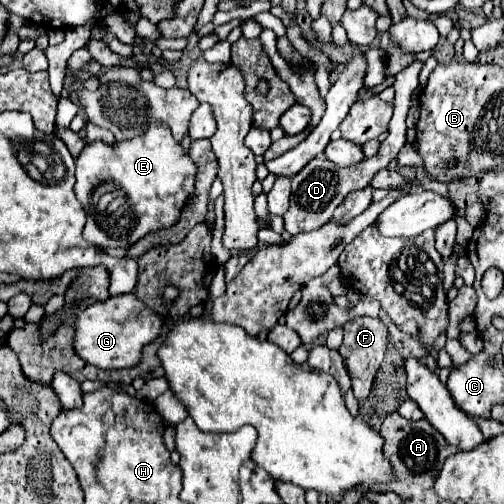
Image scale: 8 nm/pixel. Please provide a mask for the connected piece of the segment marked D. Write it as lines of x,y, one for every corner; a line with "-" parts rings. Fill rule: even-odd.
413,62
411,66
407,66
405,70
401,70
397,76
395,76
395,110
393,110
393,118
389,122
389,134
387,138
381,142
379,146
379,152
371,158
363,158
361,162
353,164
353,166
347,166
347,168
341,168
329,160
321,160
321,158
315,158
313,162
309,162
299,174
295,174
291,178
293,182
293,194
291,194
291,206
289,210
285,212
283,220
285,220
285,230
287,232
309,232
309,230
315,230
323,224
327,224
333,216
333,210
345,200
345,196
353,190
361,190
365,188
373,176
387,168
387,164
391,160
395,160
395,156
399,154
399,150
403,148
405,144
405,132
407,132
407,126
405,126
405,118
407,118
407,112
409,112
409,96
411,92
419,86
417,82
417,76
419,76
419,70
421,70
421,62

